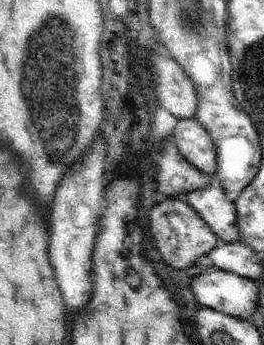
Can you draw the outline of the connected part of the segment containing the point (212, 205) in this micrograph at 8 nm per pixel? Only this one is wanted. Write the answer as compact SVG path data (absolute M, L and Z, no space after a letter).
M211 185L206 189L183 195L183 198L223 242L240 241L236 225L236 204L227 199L226 191Z

